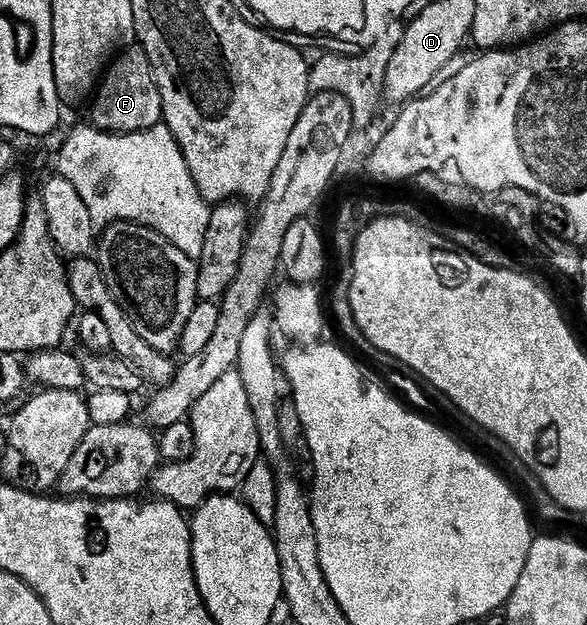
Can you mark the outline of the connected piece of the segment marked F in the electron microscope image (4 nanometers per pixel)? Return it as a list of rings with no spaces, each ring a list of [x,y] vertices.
[[[139,46],[126,48],[113,59],[94,93],[91,104],[91,127],[98,128],[101,132],[123,134],[145,132],[151,128],[161,127],[164,119],[162,94],[156,85],[156,75],[150,58],[143,48]]]

